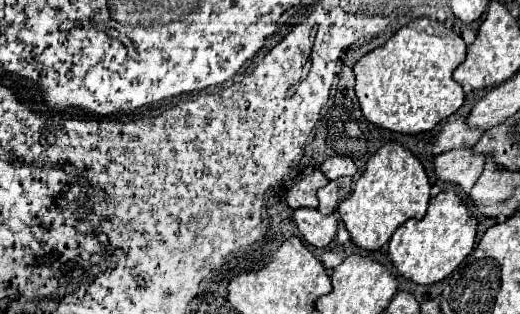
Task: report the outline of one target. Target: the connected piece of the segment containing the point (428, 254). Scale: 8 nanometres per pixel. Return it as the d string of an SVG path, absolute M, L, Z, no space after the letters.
M441 191L427 209L427 215L417 221L409 219L405 225L401 225L391 241L389 241L389 259L395 265L395 269L409 281L417 285L429 285L445 279L449 273L453 273L461 261L473 251L475 245L475 231L477 219L471 215L471 211L463 205L461 197L453 191Z

